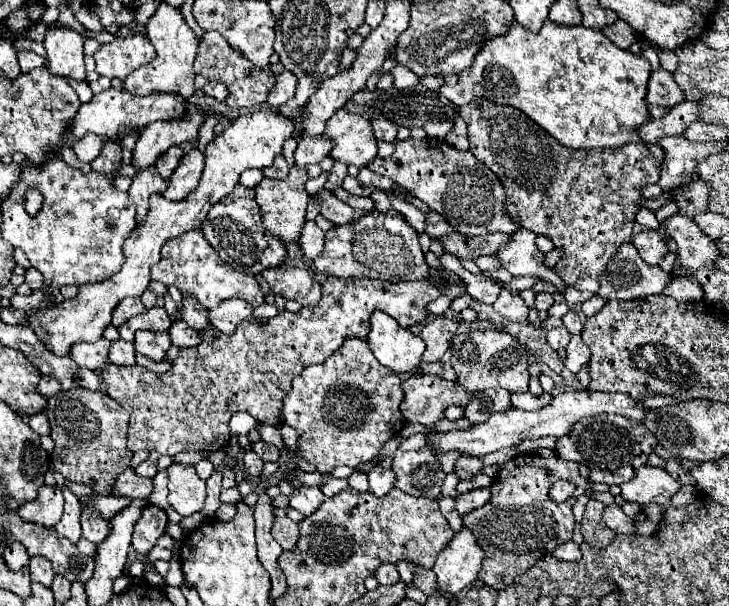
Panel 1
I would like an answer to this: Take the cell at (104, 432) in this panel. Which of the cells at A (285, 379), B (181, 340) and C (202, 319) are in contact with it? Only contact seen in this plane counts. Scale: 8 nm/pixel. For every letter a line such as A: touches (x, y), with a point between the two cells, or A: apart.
A: touches (128, 413)
B: apart
C: apart

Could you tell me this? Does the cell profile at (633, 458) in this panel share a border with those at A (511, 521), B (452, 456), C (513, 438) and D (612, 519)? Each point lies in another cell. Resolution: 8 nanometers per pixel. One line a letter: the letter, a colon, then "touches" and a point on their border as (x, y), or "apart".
A: touches (567, 459)
B: apart
C: touches (601, 414)
D: apart

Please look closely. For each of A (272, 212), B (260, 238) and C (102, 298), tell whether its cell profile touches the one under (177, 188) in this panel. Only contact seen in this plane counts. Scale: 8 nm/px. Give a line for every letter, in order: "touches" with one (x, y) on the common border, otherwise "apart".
A: apart
B: apart
C: touches (193, 189)

